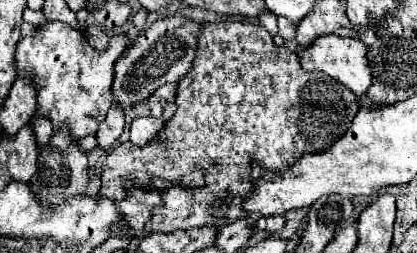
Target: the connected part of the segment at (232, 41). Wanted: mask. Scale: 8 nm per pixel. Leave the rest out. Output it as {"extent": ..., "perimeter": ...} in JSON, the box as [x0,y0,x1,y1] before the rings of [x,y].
{"extent":[99,19,359,235],"perimeter":[[[231,19],[221,23],[207,23],[201,31],[193,69],[179,81],[175,105],[177,113],[167,123],[167,127],[159,131],[155,139],[151,139],[151,143],[145,147],[121,143],[111,149],[103,163],[103,185],[99,193],[103,193],[107,199],[121,199],[125,195],[123,183],[127,179],[133,179],[135,183],[147,183],[149,177],[181,179],[187,175],[187,171],[211,171],[211,179],[207,179],[207,187],[203,187],[203,191],[181,191],[181,187],[171,187],[169,193],[165,191],[161,197],[165,205],[155,209],[151,223],[147,223],[147,235],[205,225],[223,227],[243,217],[239,215],[239,195],[243,195],[243,183],[239,183],[239,175],[247,171],[247,159],[255,155],[263,167],[281,171],[283,167],[289,167],[291,161],[299,159],[299,155],[325,151],[349,129],[353,117],[359,111],[359,97],[325,73],[303,71],[299,67],[297,55],[287,47],[273,45],[273,37],[259,23]]]}

